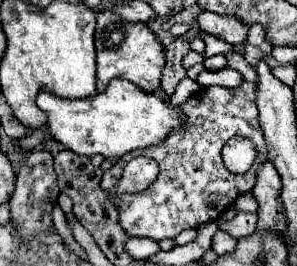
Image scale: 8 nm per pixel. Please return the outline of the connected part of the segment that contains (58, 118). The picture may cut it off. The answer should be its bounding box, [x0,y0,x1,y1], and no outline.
[37,79,185,163]

